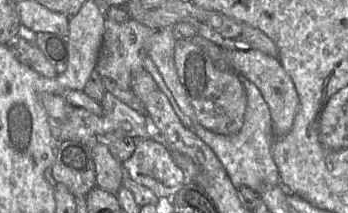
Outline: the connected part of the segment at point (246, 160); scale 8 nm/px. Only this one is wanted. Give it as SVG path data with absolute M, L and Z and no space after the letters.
M237 74L247 95L244 123L240 131L232 135L214 133L201 125L192 127L191 121L183 124L207 144L223 165L233 186L247 186L261 194L275 185L280 185L280 175L272 155L274 140L272 117L269 107L258 87L241 74Z

